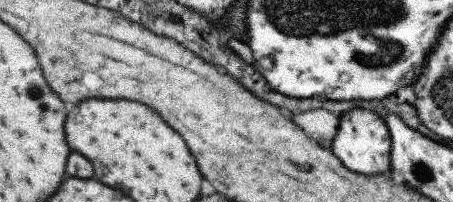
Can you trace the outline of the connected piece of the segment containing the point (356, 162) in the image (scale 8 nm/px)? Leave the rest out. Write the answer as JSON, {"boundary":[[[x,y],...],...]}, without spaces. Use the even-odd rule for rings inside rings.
{"boundary":[[[351,108],[341,115],[338,126],[333,144],[331,144],[331,152],[347,170],[357,174],[389,172],[391,139],[383,119],[377,118],[377,115],[369,110]]]}

